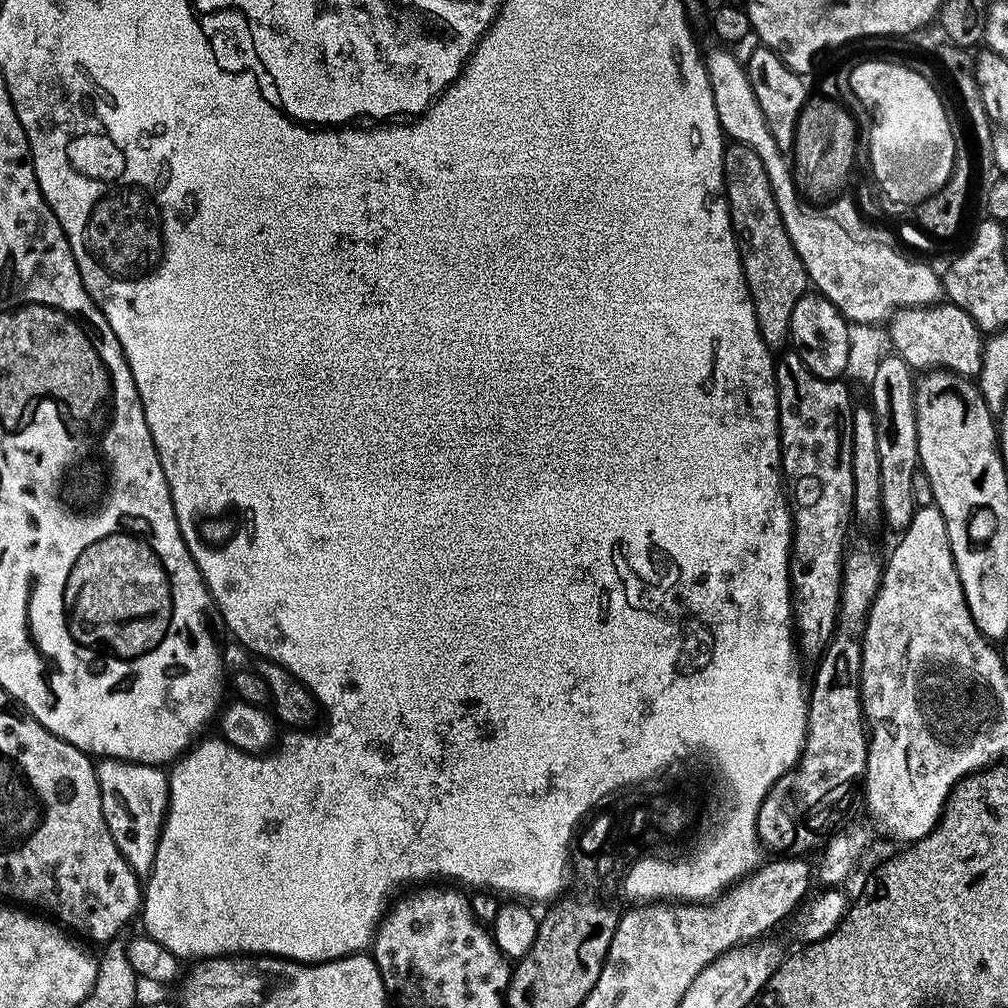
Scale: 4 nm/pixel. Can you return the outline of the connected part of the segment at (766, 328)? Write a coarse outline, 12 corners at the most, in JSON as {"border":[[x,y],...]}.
{"border":[[725,147],[724,195],[758,330],[790,340],[810,281],[766,166]]}

